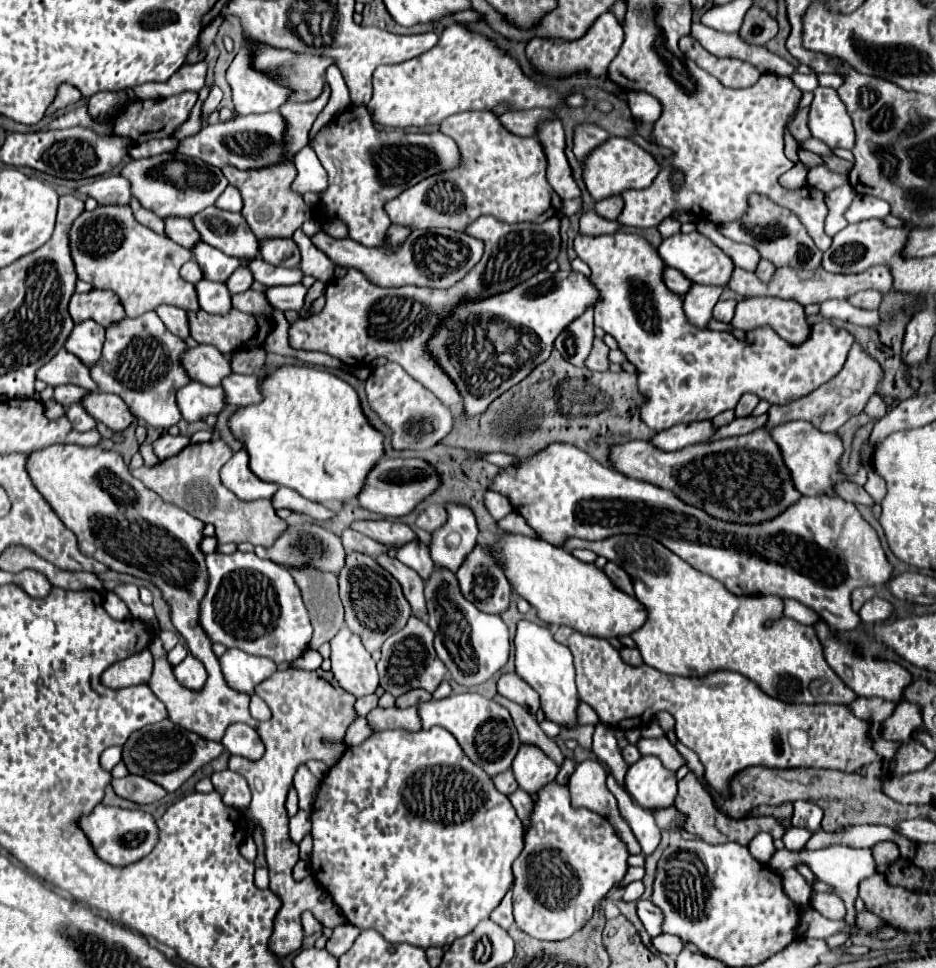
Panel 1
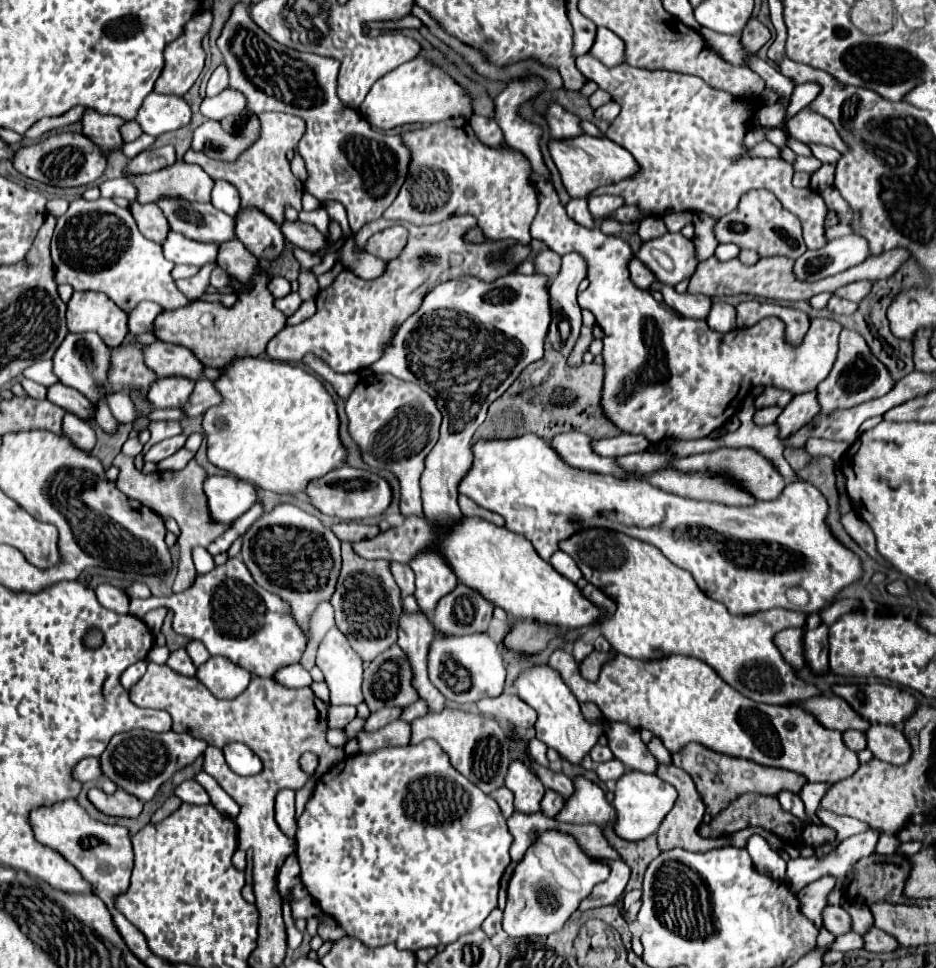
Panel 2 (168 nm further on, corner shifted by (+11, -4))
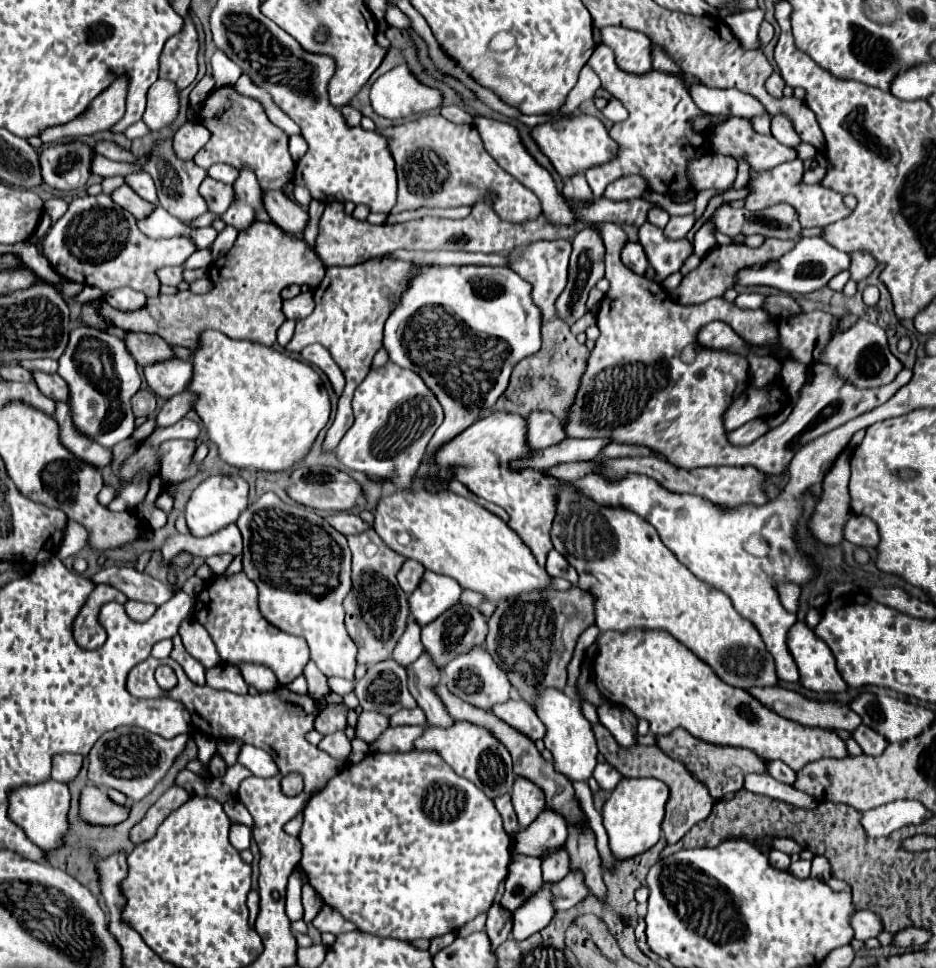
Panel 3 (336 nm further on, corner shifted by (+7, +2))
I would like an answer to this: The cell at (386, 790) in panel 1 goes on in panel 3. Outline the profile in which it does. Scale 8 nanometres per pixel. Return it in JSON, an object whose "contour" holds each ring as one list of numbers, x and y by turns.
{"contour":[[413,749,411,753,369,753,361,763,347,765,339,771,323,791,315,793,307,807,303,809,303,829,299,833,303,843,303,859,301,867,305,869,311,887,321,895,321,899,337,909,345,919,353,921,357,929,363,933,379,935,379,937,393,937,401,941,415,941,415,939,433,939,451,931,457,931,465,923,469,923,475,915,487,911,493,905,497,895,499,883,507,875,507,865,511,861,511,839,503,833,503,821,489,797,471,785,471,781,459,777,437,753,421,753]]}

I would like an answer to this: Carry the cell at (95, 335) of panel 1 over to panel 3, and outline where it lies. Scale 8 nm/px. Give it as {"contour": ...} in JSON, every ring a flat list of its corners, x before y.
{"contour":[[91,327,73,329,69,337,69,345,59,359,57,373,69,385,67,403,71,409,73,425,79,433,109,449,119,441,131,437,135,429,131,397,139,391,141,377,135,359,127,353,121,339]]}

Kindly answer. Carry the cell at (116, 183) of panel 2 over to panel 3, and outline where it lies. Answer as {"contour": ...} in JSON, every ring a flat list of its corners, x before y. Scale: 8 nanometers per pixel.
{"contour":[[137,171,137,173,127,175,125,181,127,181,127,185,129,185,139,197,143,197,143,199,149,201,149,203,157,203,157,189,155,189,155,183,153,183,151,175]]}

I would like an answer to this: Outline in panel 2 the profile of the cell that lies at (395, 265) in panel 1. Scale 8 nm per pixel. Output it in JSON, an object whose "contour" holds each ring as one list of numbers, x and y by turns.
{"contour":[[285,221,281,231,289,243,293,243,295,247,301,247,309,253,319,253,327,247,323,233,319,233,313,225,307,225,301,221,295,221,295,223]]}

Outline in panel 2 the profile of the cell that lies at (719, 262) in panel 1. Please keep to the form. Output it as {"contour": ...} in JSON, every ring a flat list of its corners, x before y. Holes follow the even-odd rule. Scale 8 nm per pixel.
{"contour":[[665,233,663,237,643,243,641,249,637,251,637,259,643,261,661,283,671,287,685,279,691,279,699,265,693,241,683,237,681,233],[653,251,663,251,673,261,673,269,671,271,663,269,659,261,653,257]]}

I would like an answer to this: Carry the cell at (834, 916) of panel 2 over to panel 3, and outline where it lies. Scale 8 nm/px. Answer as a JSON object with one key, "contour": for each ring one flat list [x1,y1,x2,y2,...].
{"contour":[[857,911,855,917,851,919,851,925,855,929,855,939,861,939,861,941,877,937,883,931,881,917,873,911]]}

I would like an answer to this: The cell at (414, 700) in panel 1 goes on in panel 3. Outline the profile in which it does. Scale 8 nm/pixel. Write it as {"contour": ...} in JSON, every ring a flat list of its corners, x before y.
{"contour":[[363,711,357,719,355,737,365,741,365,743,373,743,387,727,389,727,389,717,383,717,381,713]]}

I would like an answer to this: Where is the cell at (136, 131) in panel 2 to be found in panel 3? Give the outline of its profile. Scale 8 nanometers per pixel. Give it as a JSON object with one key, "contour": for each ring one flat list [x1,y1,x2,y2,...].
{"contour":[[117,77,105,89,105,93,95,97,95,101,91,103,91,109,87,109,87,113,83,113,83,117,67,123,67,125,47,129,47,133,41,135,43,143,57,143,65,137,79,139,83,135,93,135,97,131,109,129,111,125,115,125,115,121,119,121,123,117,125,99,127,99,127,79]]}

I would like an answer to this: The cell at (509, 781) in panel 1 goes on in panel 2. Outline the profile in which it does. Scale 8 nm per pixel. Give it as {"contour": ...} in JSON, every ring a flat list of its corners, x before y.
{"contour":[[507,787,495,789,495,791,491,793,491,797,499,803,499,807,501,807,501,811,503,811,505,817,509,817,509,815,515,811,515,809,513,809,513,795,511,795,511,791,509,791]]}

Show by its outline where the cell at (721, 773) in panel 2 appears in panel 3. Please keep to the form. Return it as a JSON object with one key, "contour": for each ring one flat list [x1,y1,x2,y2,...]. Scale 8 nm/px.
{"contour":[[677,727,673,729,669,735,661,735,655,737,657,739,657,747,667,753,671,759,681,761,687,771,697,777,711,793,711,797,715,801,721,801,725,795,731,795,735,791,739,791,743,787,743,779,747,773,765,773,765,763,761,757,757,757,753,751,749,749,739,749,739,747,723,747,723,745,713,745,713,743,705,743,697,737,693,737,691,733,687,733,685,729]]}

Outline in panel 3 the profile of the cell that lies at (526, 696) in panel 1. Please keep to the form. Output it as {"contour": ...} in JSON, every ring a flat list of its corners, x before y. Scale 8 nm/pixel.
{"contour":[[509,699,503,705,495,705,493,713,509,727,527,735,531,741,539,741,545,737,545,731,547,731,545,725,523,699]]}

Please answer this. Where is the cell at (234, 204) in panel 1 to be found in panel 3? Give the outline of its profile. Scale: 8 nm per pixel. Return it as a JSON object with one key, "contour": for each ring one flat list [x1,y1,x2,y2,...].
{"contour":[[217,163,217,165,213,165,211,169,209,169,209,177,213,177,213,179,219,179,219,181,223,181,223,183,229,183,229,185,233,185,235,181,235,175,237,175,239,171,235,169,235,167,231,167,231,165,227,165,227,163]]}

